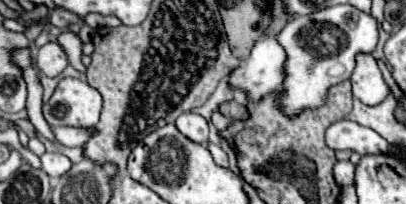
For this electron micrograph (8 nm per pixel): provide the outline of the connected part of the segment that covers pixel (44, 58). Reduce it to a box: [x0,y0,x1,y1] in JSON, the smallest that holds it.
[36,42,68,78]

